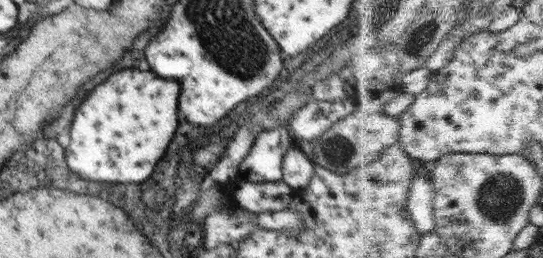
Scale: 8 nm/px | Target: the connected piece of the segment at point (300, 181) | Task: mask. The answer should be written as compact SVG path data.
M298 146L290 147L284 154L281 165L283 182L292 189L306 187L314 173L313 164Z

